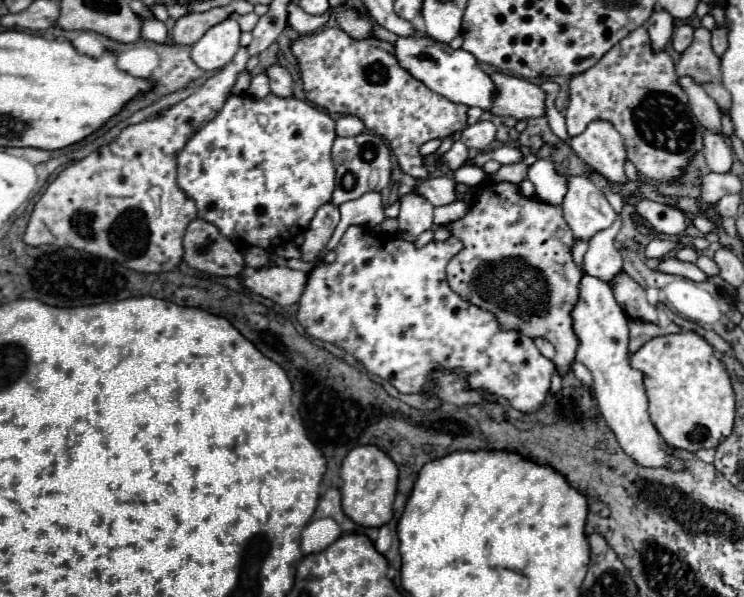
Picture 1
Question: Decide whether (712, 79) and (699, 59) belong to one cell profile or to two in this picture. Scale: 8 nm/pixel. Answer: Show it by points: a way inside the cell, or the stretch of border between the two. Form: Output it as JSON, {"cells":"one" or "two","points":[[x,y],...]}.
{"cells":"one","points":[[711,67]]}

